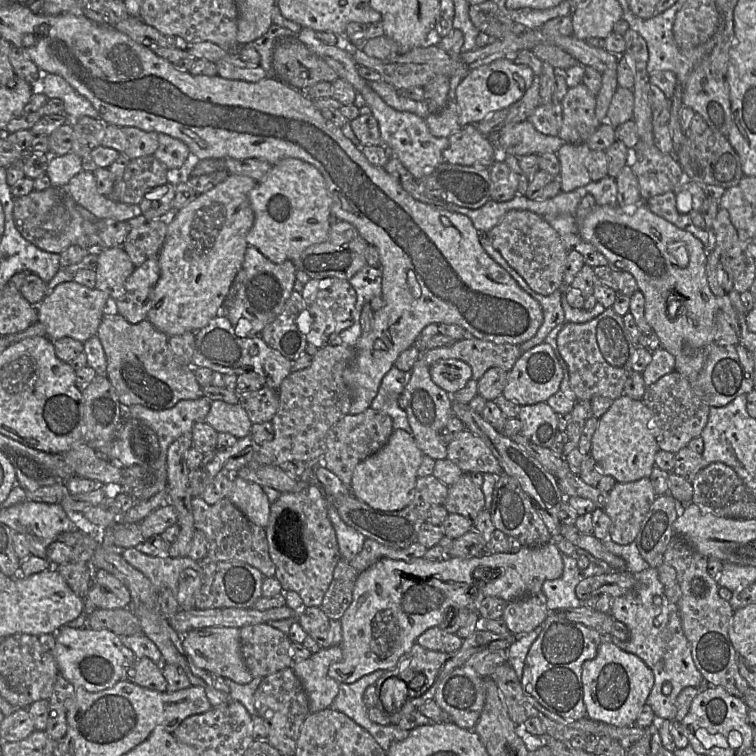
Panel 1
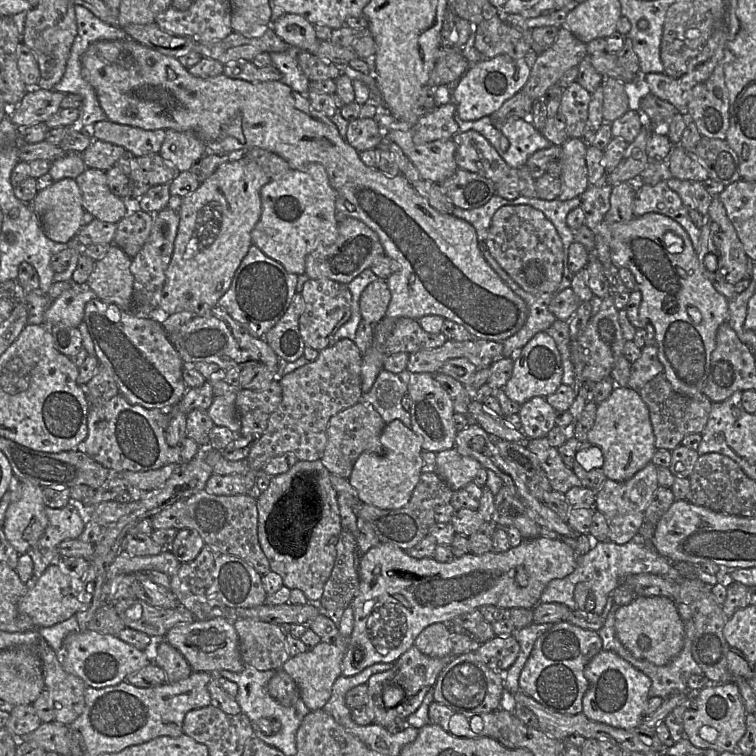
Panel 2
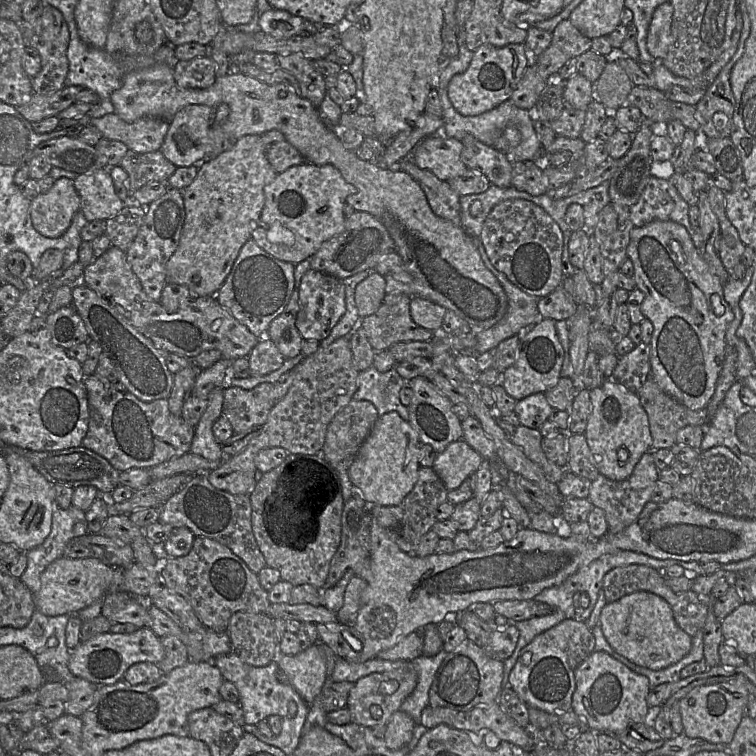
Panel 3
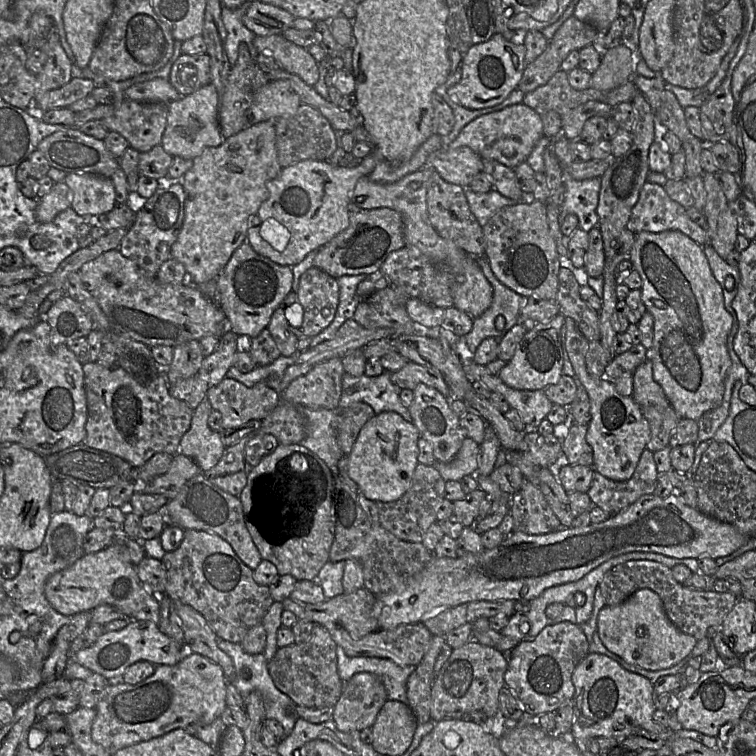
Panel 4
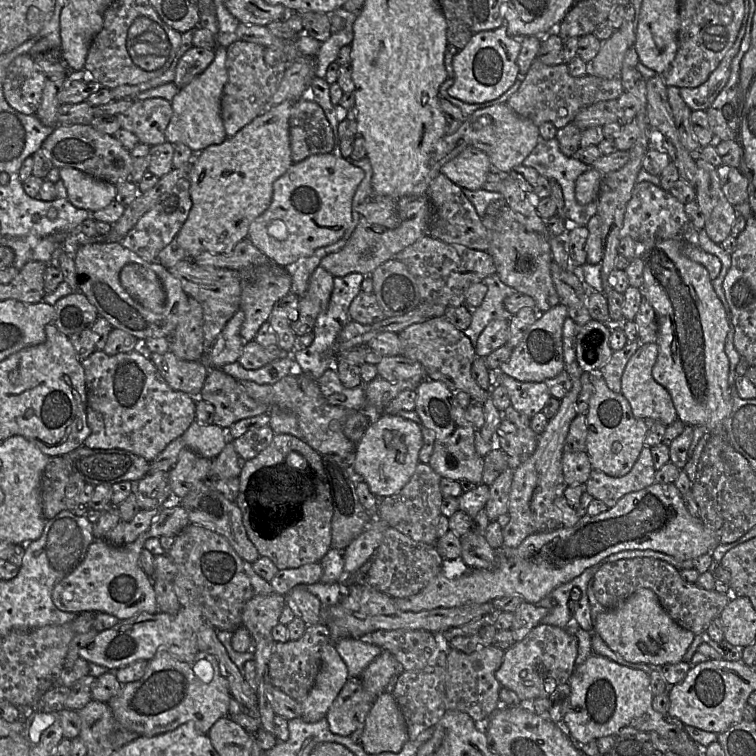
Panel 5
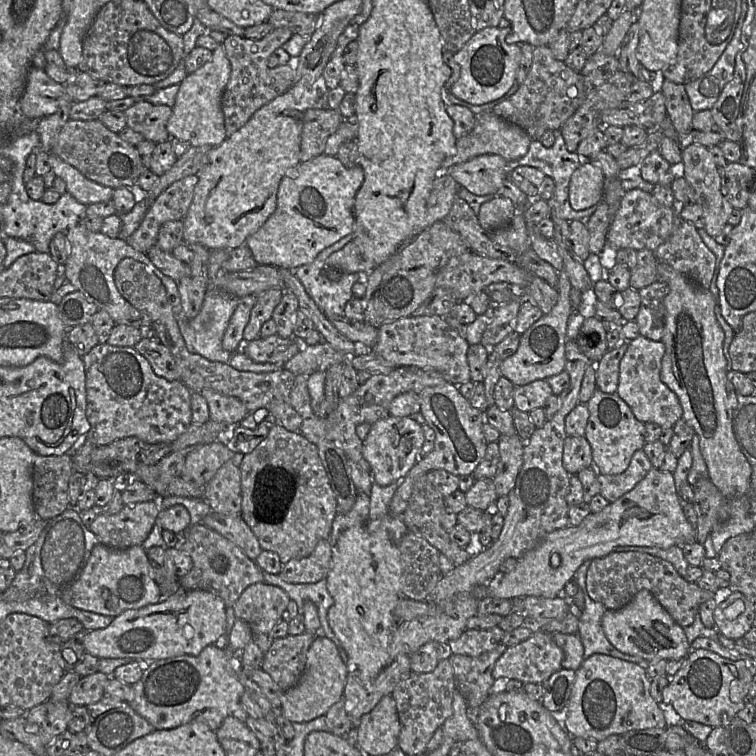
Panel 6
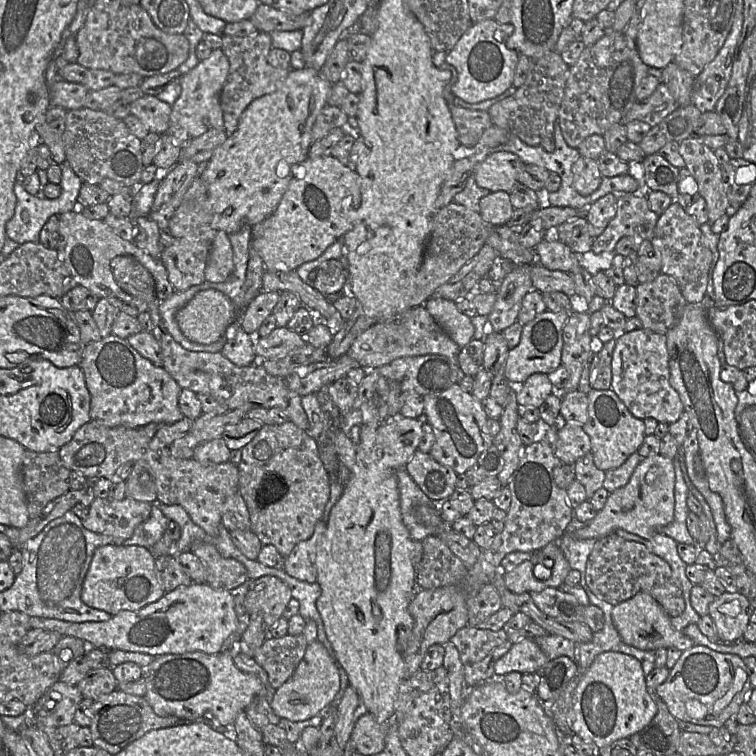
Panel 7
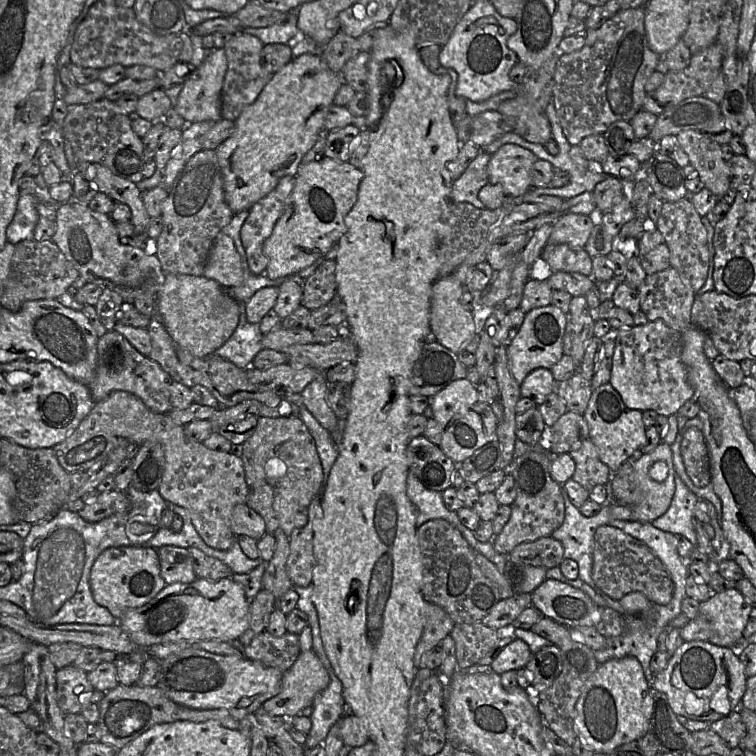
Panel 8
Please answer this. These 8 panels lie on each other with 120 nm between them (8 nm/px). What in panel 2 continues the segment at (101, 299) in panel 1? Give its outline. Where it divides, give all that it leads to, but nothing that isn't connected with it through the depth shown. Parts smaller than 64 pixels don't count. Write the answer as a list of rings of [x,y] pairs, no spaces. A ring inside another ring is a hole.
[[[73,284],[50,304],[44,313],[43,325],[50,327],[55,324],[64,324],[78,327],[84,319],[86,303],[94,298],[97,296],[91,289]]]

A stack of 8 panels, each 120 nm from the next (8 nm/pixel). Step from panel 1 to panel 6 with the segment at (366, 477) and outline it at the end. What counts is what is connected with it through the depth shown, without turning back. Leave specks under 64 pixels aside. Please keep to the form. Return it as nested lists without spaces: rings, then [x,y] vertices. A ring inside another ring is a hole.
[[[388,416],[372,424],[363,440],[363,456],[370,465],[370,473],[375,483],[388,486],[403,479],[420,457],[425,437],[422,425],[410,416]]]

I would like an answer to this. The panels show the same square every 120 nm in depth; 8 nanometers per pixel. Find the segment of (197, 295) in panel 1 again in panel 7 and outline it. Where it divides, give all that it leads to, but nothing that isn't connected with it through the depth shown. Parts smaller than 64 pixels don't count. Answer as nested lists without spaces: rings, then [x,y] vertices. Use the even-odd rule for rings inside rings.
[[[309,67],[290,69],[274,92],[250,103],[241,115],[236,130],[214,150],[205,165],[198,166],[198,175],[207,189],[214,229],[222,230],[228,235],[233,234],[245,224],[253,227],[273,214],[292,179],[292,166],[308,159],[312,128],[317,116],[327,105],[332,86],[318,70]]]

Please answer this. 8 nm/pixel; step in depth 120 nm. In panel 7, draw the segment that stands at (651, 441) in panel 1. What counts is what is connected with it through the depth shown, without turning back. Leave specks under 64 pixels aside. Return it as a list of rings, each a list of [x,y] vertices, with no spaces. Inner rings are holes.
[[[612,388],[592,389],[588,393],[588,420],[583,429],[590,437],[596,467],[605,472],[620,467],[630,455],[638,451],[645,438],[644,421],[631,414]]]

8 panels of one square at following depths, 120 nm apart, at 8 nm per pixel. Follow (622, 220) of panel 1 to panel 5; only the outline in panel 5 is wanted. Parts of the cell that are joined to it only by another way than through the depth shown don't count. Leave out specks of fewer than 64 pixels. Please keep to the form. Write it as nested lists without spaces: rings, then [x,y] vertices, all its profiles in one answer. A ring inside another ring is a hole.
[[[667,239],[655,244],[639,244],[637,257],[644,263],[643,284],[639,289],[654,308],[658,320],[659,352],[652,375],[670,393],[678,419],[682,423],[704,427],[709,433],[723,433],[723,424],[733,407],[729,384],[730,361],[725,352],[731,318],[713,288],[708,270],[683,253],[685,242],[687,241]]]

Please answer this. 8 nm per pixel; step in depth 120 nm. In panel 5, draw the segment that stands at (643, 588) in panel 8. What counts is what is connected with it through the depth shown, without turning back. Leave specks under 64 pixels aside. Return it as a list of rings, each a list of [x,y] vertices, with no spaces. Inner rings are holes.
[[[649,557],[627,558],[603,564],[593,577],[593,590],[597,601],[606,610],[616,608],[629,598],[634,592],[641,588],[652,590],[658,597],[659,603],[670,618],[681,628],[684,628],[695,635],[707,631],[710,623],[718,618],[730,601],[732,595],[719,593],[715,590],[705,590],[696,583],[688,583],[681,576],[679,571],[665,561]]]

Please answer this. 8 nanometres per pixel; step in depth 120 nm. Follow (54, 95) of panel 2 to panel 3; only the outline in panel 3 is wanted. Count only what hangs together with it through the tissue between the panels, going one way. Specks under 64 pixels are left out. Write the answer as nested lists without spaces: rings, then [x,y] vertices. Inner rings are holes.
[[[65,86],[51,94],[30,94],[30,99],[17,106],[19,113],[29,122],[40,121],[49,116],[56,116],[76,102],[77,94],[87,89],[83,86]]]

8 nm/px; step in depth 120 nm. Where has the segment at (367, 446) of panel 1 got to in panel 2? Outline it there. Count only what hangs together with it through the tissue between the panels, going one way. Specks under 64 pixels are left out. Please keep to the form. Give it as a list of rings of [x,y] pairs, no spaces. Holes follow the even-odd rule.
[[[358,402],[339,412],[330,419],[327,427],[327,444],[320,459],[322,464],[331,474],[348,479],[355,461],[362,453],[380,453],[380,436],[385,426],[381,415],[368,402]]]

